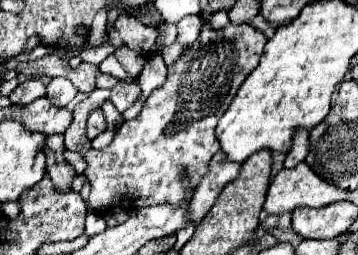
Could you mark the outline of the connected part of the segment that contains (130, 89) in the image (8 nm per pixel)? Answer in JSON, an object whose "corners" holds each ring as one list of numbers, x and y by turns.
{"corners":[[120,82,112,88,112,96,110,100,114,102,114,106,118,108,118,112,124,112,128,106,132,106,136,100,140,98,140,88,136,84,126,84]]}

